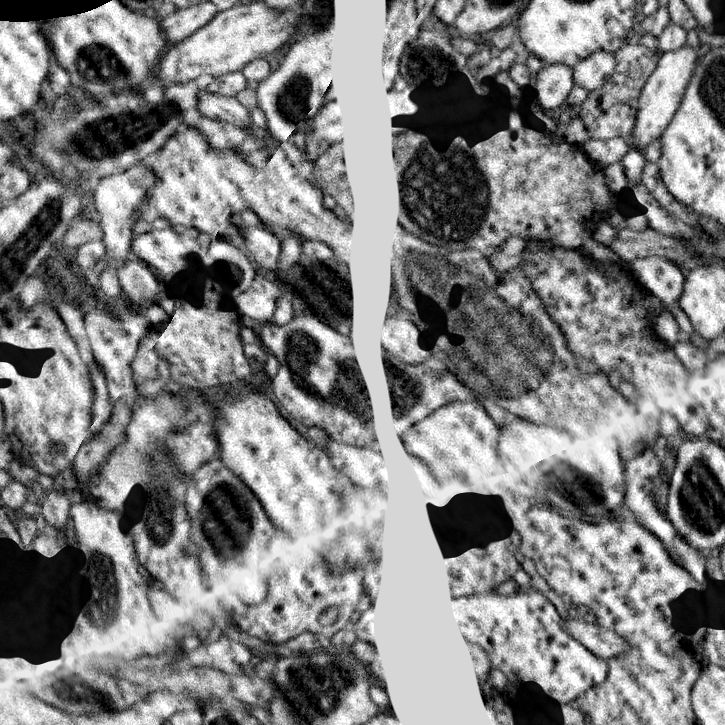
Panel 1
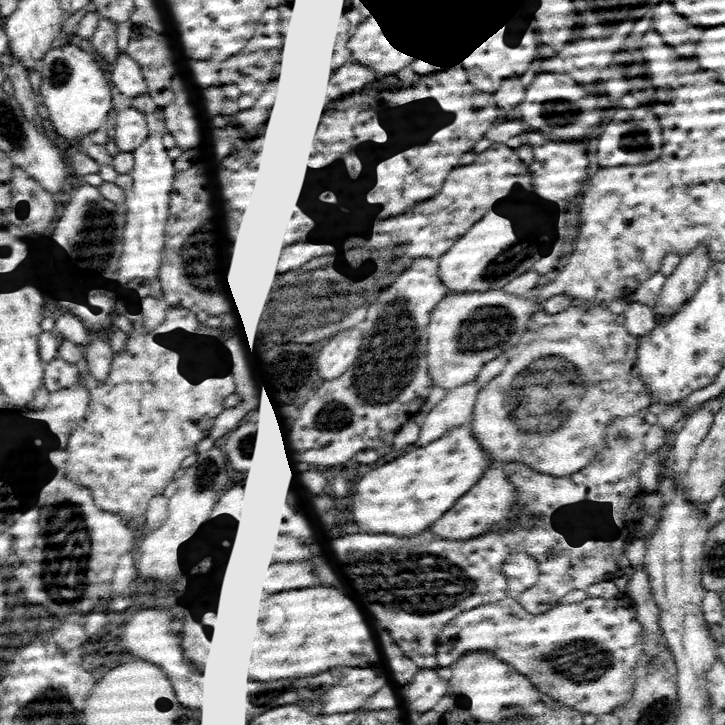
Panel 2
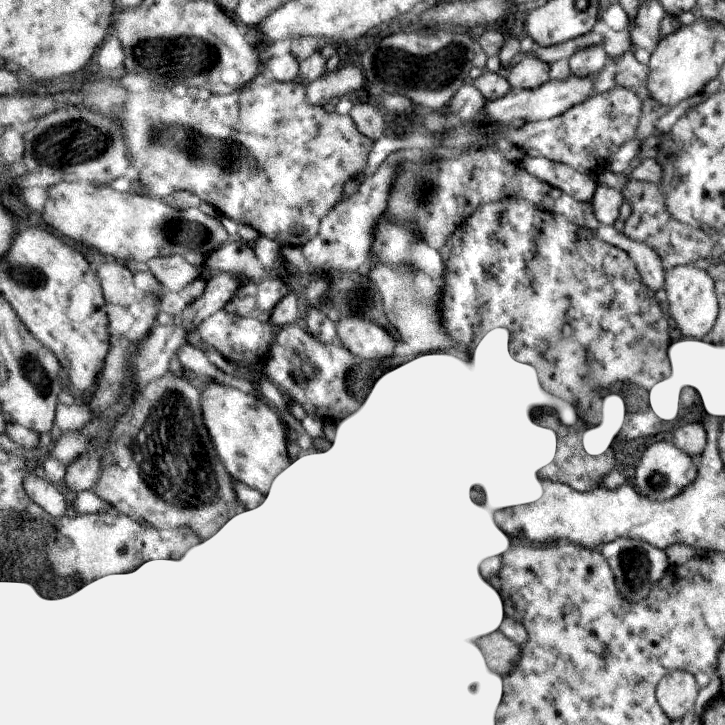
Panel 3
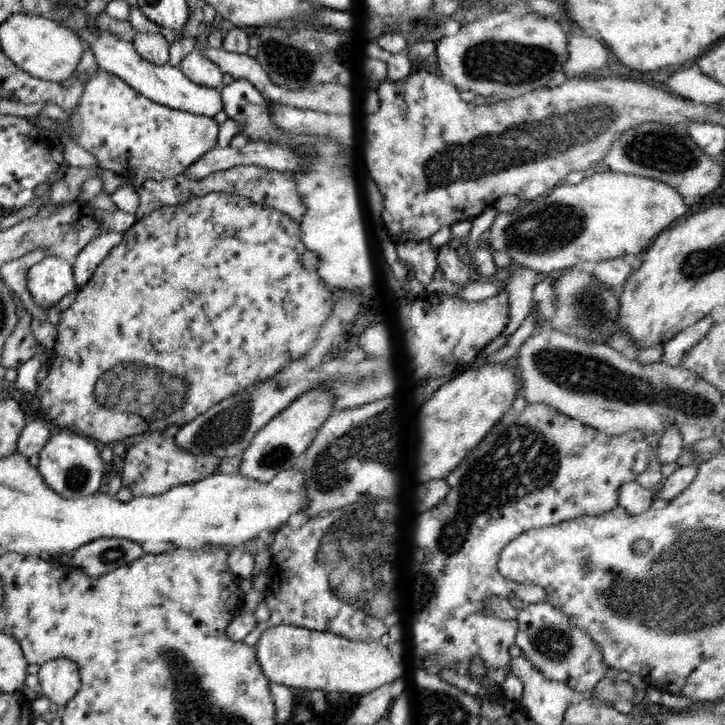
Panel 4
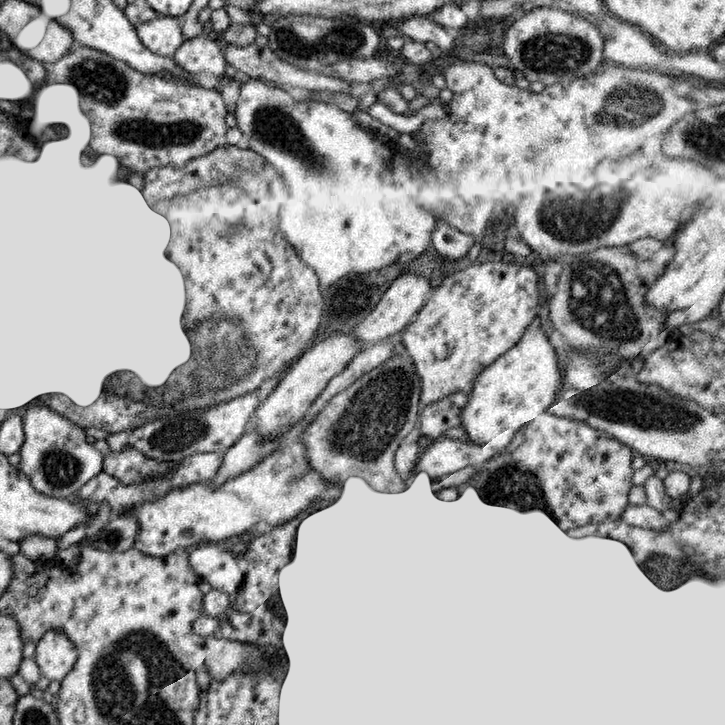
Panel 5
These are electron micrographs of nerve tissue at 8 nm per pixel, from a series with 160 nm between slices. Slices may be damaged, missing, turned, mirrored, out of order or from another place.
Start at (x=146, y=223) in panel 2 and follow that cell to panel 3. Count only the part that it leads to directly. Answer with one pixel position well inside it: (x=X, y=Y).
(x=551, y=100)

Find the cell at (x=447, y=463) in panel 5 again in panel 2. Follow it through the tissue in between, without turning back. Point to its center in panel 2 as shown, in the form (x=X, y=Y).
(x=456, y=411)

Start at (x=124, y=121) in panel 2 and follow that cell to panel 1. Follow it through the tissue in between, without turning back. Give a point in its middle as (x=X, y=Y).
(x=553, y=82)

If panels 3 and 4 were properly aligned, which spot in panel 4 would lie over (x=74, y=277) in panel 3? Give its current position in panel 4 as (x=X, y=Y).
(x=638, y=278)

